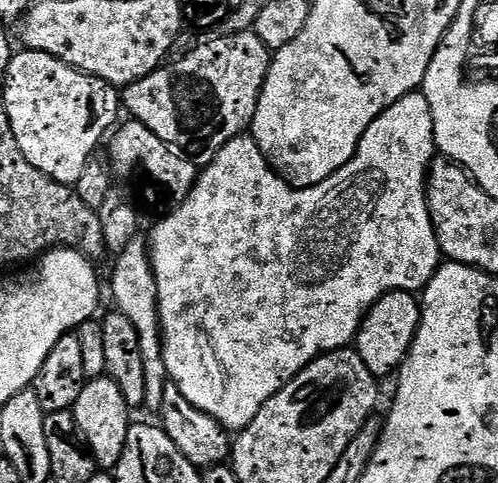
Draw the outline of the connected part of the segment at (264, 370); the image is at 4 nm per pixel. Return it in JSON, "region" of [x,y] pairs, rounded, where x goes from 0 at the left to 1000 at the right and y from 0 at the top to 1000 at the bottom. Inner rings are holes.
{"region":[[[845,193],[805,201],[781,217],[781,226],[767,230],[749,259],[733,267],[703,337],[679,362],[667,362],[663,371],[627,387],[586,387],[538,337],[502,277],[490,275],[474,288],[462,288],[436,315],[432,331],[402,352],[380,408],[361,429],[317,455],[319,464],[303,478],[303,503],[299,495],[303,561],[311,567],[319,617],[319,689],[327,696],[335,783],[355,797],[355,805],[363,805],[363,814],[371,814],[380,839],[394,843],[404,857],[428,863],[458,894],[478,896],[500,880],[500,872],[508,872],[508,863],[516,863],[524,839],[532,839],[540,822],[548,822],[576,791],[596,781],[596,772],[604,772],[604,764],[618,760],[639,735],[687,727],[711,712],[729,660],[765,613],[785,602],[847,605],[857,584],[873,571],[873,559],[886,551],[882,501],[857,422],[857,356],[876,321],[869,234],[861,226],[861,209]]]}

